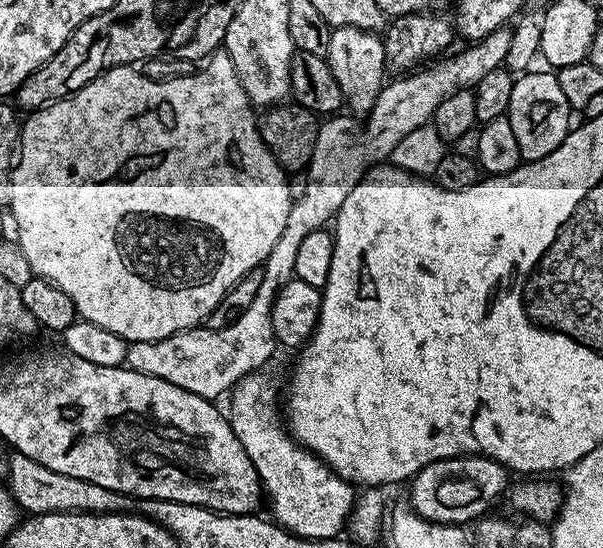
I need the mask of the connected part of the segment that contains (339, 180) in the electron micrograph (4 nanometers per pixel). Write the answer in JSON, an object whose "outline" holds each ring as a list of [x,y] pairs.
{"outline":[[[511,27],[499,28],[483,40],[469,43],[465,52],[460,52],[441,64],[433,63],[423,67],[426,69],[422,72],[416,70],[396,78],[393,84],[392,81],[385,83],[374,106],[366,113],[368,121],[364,128],[356,129],[351,115],[336,114],[325,119],[328,121],[325,124],[323,121],[316,129],[314,154],[303,177],[304,193],[295,197],[290,218],[286,218],[286,230],[282,230],[282,238],[274,242],[274,250],[270,250],[270,254],[264,259],[262,286],[258,286],[258,295],[254,302],[250,302],[246,314],[242,314],[242,318],[222,330],[197,326],[187,328],[170,338],[129,343],[127,367],[154,378],[166,378],[166,382],[174,382],[174,386],[211,400],[218,399],[223,393],[225,395],[242,377],[263,369],[266,366],[264,364],[278,351],[272,321],[272,303],[278,290],[294,277],[294,261],[298,259],[298,246],[302,246],[302,238],[325,227],[369,168],[387,161],[394,146],[398,146],[398,142],[402,142],[402,138],[406,138],[410,130],[418,130],[429,123],[434,110],[438,110],[438,106],[442,106],[442,102],[446,102],[450,94],[475,89],[477,82],[490,74],[490,70],[501,67],[508,59],[511,37]]]}

